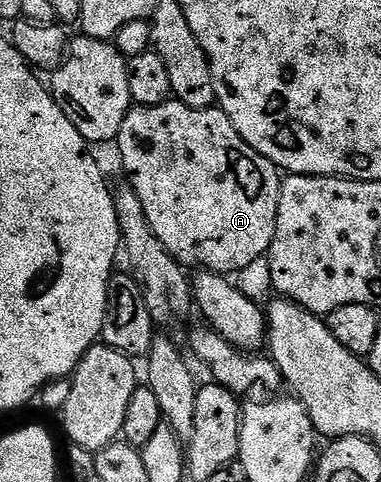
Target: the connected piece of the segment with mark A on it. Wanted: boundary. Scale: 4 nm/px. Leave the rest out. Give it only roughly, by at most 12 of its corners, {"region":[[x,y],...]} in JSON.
{"region":[[132,106],[117,146],[157,241],[244,271],[281,172],[218,106]]}

